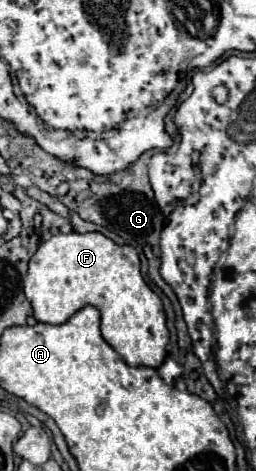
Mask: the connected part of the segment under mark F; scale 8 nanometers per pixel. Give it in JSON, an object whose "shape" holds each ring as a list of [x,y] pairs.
{"shape":[[[58,233],[48,241],[40,243],[38,251],[32,255],[28,263],[28,273],[22,280],[22,288],[26,299],[32,303],[34,317],[40,323],[64,323],[70,315],[86,305],[94,305],[102,313],[102,335],[110,343],[110,347],[122,355],[128,365],[146,365],[158,367],[167,356],[166,345],[170,333],[166,329],[166,317],[162,309],[160,297],[146,285],[140,273],[140,259],[134,247],[116,245],[112,239],[102,233]]]}

